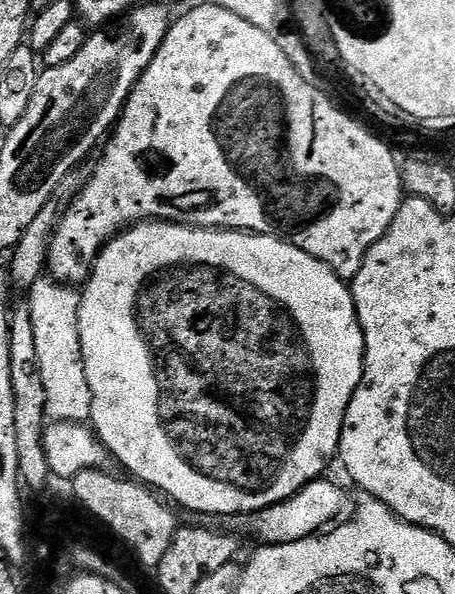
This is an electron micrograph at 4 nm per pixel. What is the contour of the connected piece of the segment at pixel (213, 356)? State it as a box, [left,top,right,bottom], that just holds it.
[80,220,366,518]

